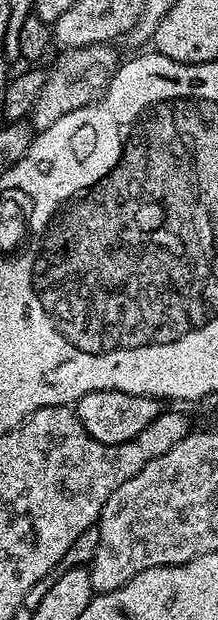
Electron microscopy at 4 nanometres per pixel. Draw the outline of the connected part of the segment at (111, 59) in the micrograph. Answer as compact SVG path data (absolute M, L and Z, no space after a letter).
M108 43L87 45L84 49L66 49L60 58L44 74L44 86L34 103L30 114L30 124L33 130L39 131L58 123L62 115L70 115L70 111L78 111L82 107L97 101L112 81L118 68L116 53Z

